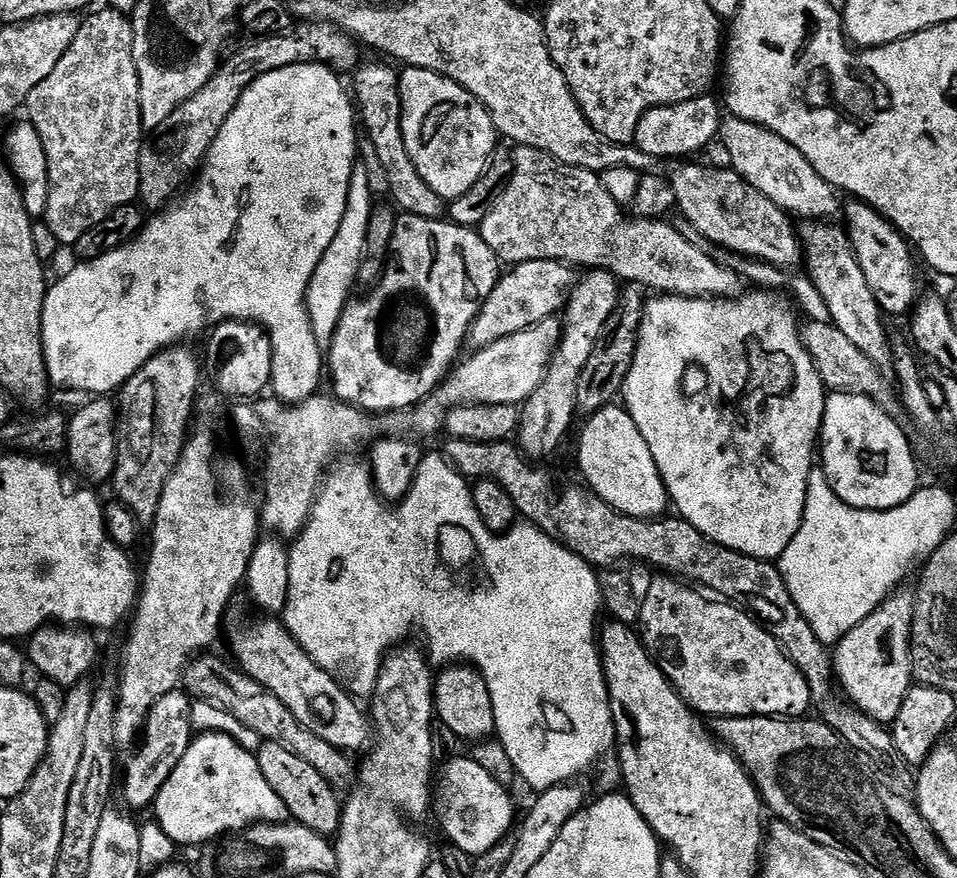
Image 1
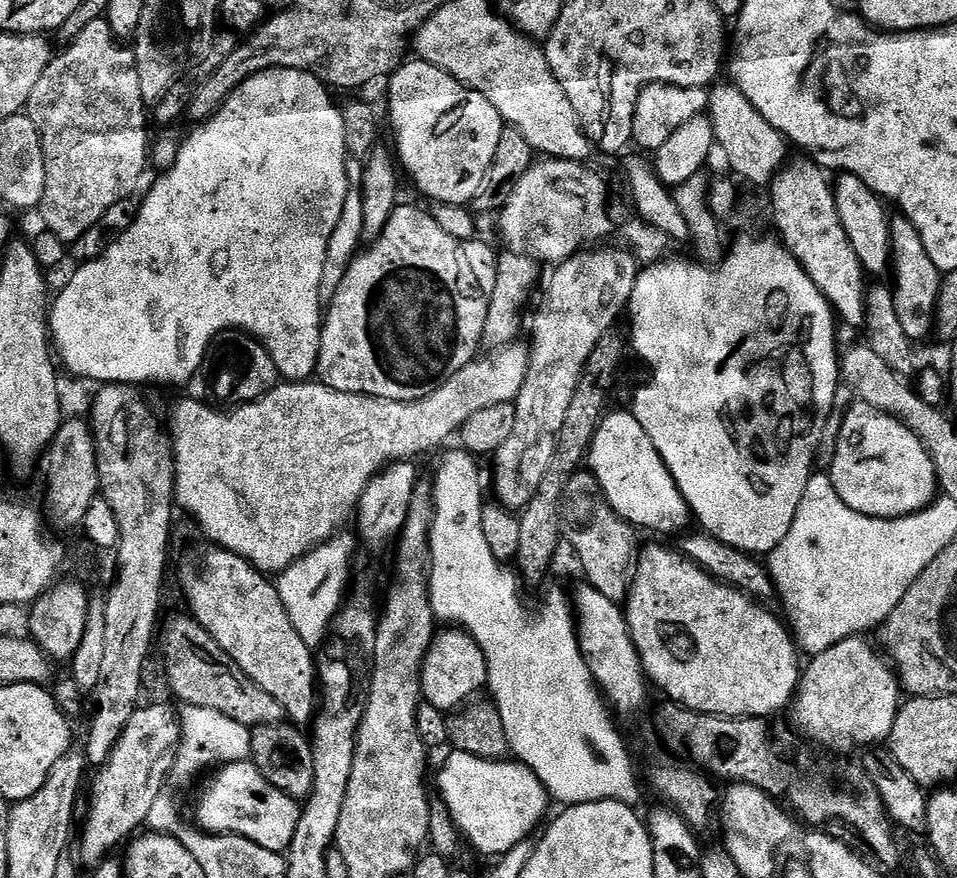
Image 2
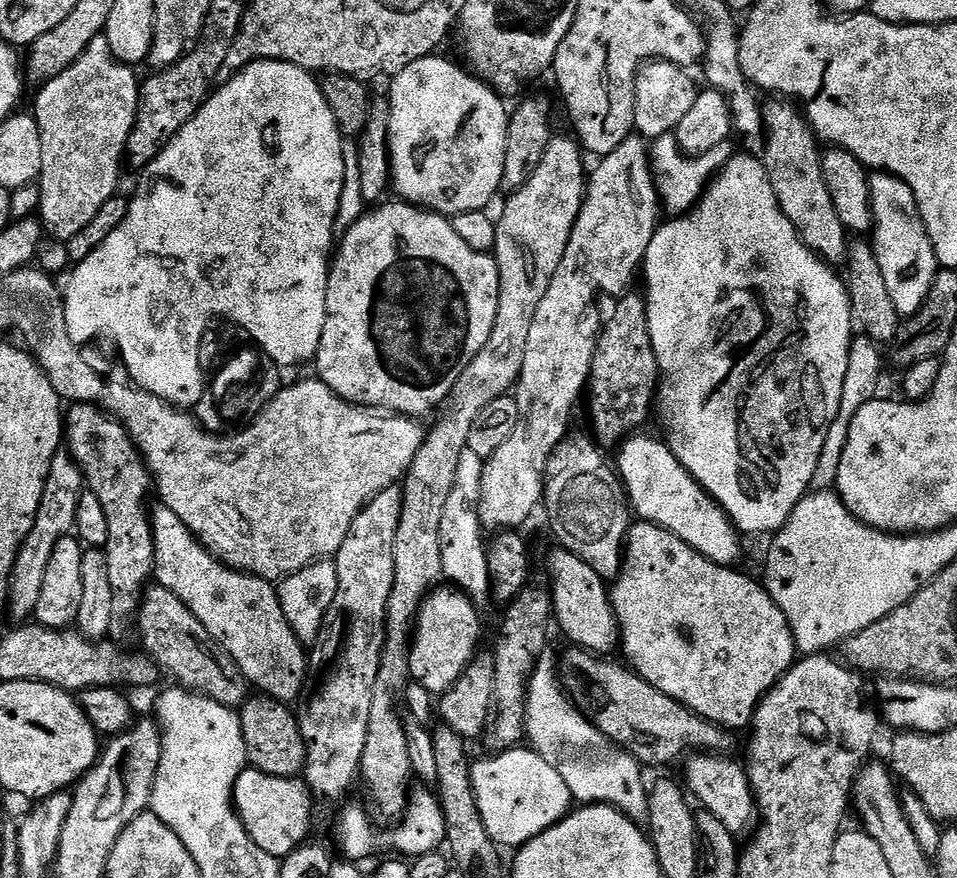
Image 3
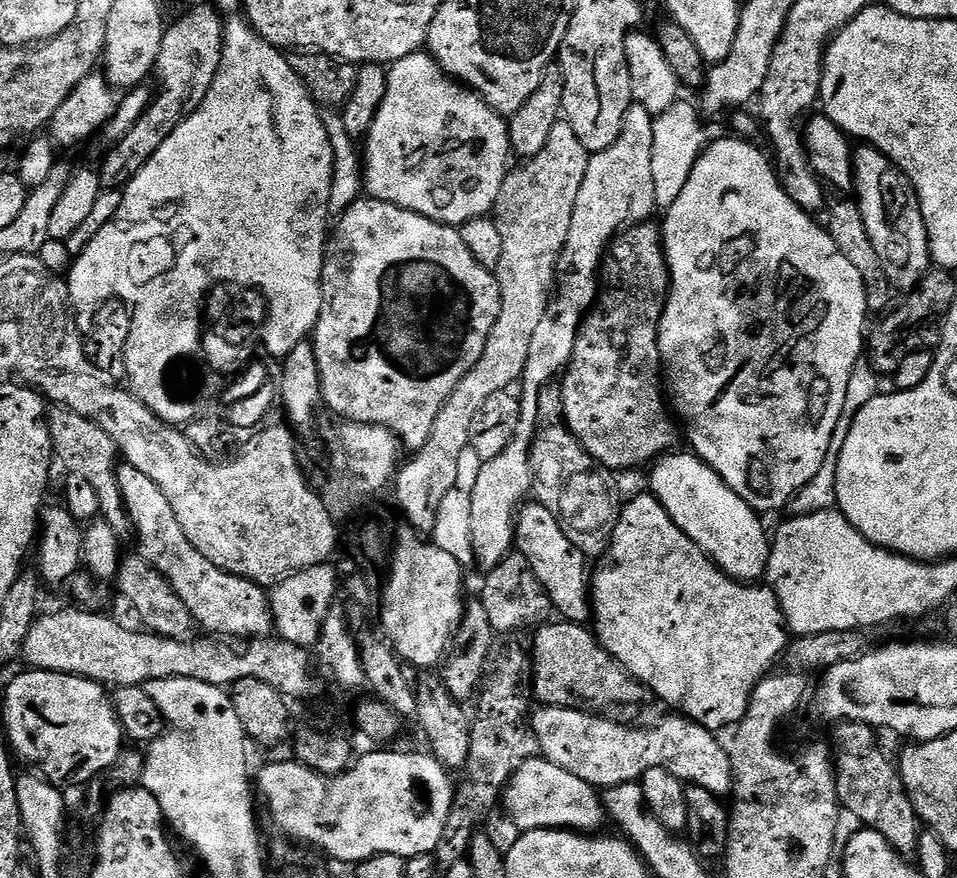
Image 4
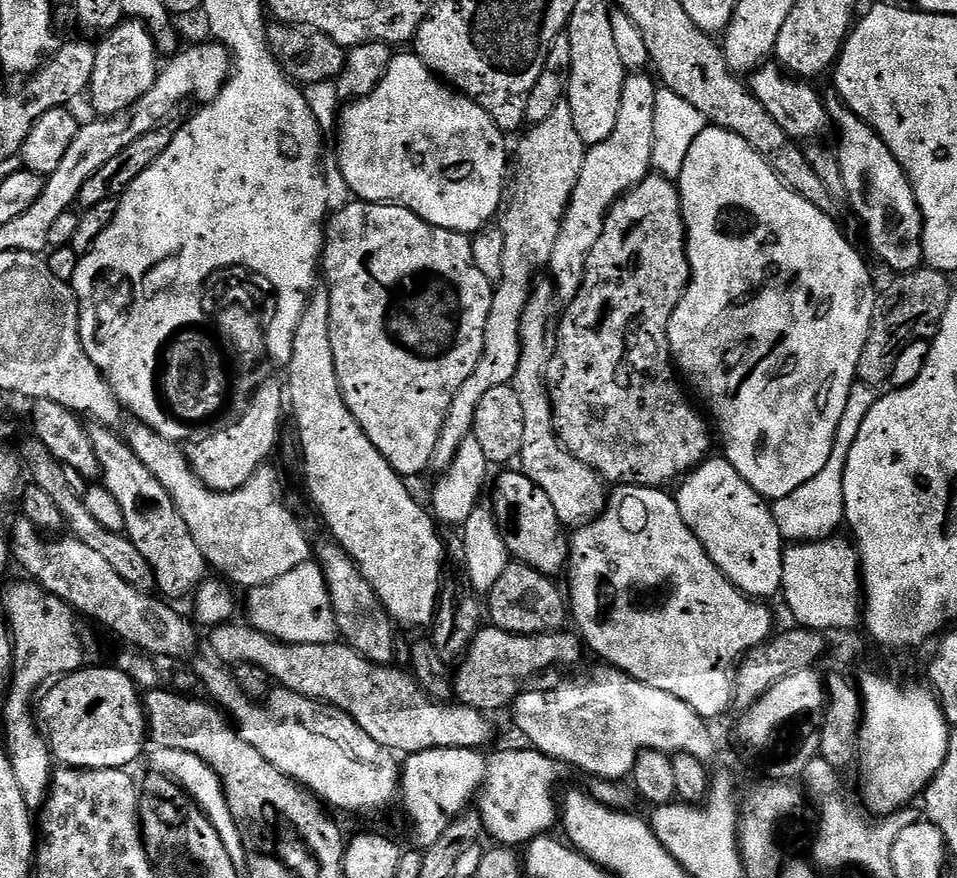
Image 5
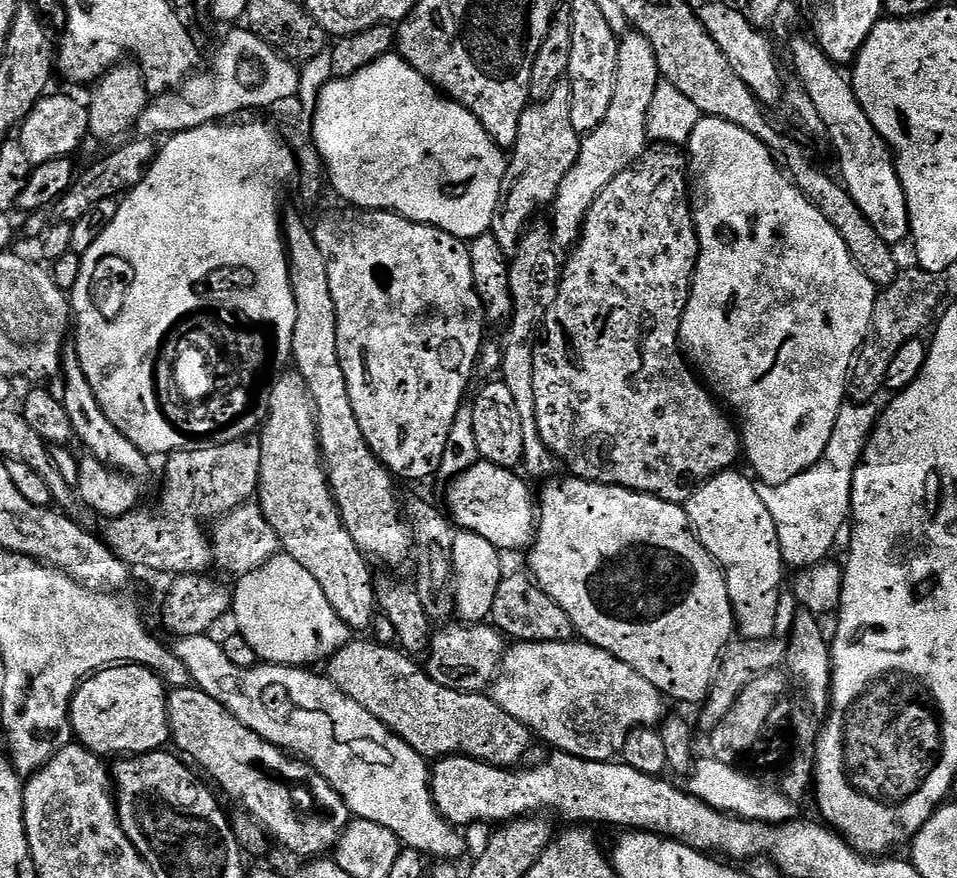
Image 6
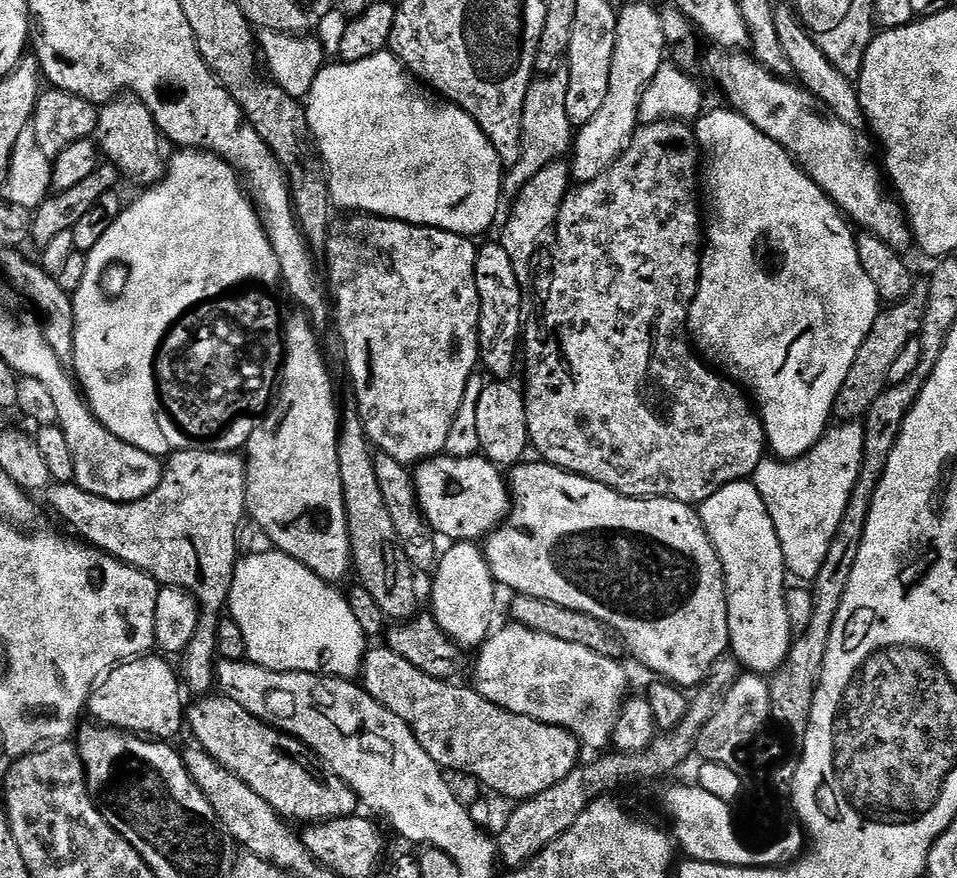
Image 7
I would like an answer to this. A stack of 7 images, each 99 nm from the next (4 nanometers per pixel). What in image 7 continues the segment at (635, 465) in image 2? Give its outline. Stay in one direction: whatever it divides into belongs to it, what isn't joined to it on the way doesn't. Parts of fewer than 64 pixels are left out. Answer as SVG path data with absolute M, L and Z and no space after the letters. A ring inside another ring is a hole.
M751 479L730 482L698 506L700 521L722 562L728 591L728 643L741 669L752 674L773 674L783 666L794 633L780 588L782 564L775 555L764 556L766 502Z

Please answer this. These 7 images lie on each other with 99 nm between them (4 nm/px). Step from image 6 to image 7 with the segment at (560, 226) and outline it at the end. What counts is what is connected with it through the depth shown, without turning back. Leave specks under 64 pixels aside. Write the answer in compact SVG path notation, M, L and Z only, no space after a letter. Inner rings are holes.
M628 4L619 9L616 18L614 38L614 62L610 66L610 86L606 99L598 109L598 114L578 129L570 153L570 176L577 185L589 184L598 174L609 168L627 150L640 124L640 98L646 86L660 68L665 67L664 27L660 22L661 13L655 12L648 4Z

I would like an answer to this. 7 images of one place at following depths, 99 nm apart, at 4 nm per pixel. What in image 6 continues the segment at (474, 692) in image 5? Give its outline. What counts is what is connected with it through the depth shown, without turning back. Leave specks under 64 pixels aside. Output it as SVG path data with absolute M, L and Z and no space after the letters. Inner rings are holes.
M452 622L433 631L432 638L428 641L424 669L432 681L448 689L484 694L492 687L505 651L505 637L491 623L470 625Z

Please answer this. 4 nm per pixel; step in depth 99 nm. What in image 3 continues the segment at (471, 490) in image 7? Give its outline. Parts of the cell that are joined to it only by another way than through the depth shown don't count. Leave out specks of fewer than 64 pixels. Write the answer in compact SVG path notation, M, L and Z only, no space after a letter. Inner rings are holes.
M553 547L553 552L548 556L548 576L552 579L550 583L550 595L552 598L552 615L555 627L560 627L564 631L564 636L575 647L585 648L588 652L594 652L597 656L607 657L612 651L617 651L620 644L620 628L616 625L616 612L612 608L612 598L609 585L578 554L567 552L565 548Z

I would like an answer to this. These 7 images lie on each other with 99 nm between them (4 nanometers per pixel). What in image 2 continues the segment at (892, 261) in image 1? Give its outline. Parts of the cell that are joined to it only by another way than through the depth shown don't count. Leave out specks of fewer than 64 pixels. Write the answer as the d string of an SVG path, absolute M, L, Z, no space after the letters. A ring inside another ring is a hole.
M841 172L835 177L834 206L838 206L838 218L842 221L842 230L846 230L846 238L850 238L850 246L854 246L854 254L858 254L858 262L862 262L865 273L872 278L889 271L892 263L892 226L890 212L887 212L885 201L862 178L849 172Z

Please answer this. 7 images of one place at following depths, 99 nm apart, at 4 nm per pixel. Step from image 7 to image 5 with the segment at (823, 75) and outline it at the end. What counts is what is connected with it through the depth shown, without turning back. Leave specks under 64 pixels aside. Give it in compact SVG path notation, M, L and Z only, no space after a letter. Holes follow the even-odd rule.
M825 95L823 101L828 107L828 119L834 132L836 128L834 151L842 170L842 182L846 182L847 203L852 204L857 218L864 223L877 258L886 267L893 268L893 273L915 272L924 259L924 220L920 217L920 207L908 175L902 170L898 158L894 158L890 146L886 146L879 134L858 118L858 114L851 112L839 96Z

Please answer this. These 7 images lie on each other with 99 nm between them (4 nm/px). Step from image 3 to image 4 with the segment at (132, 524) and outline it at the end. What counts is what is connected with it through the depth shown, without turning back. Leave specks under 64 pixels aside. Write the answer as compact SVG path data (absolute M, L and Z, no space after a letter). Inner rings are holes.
M52 406L48 409L48 429L50 430L50 442L52 443L52 455L65 469L69 476L77 476L87 482L96 491L100 516L106 522L110 522L110 530L119 538L132 532L132 523L128 520L128 511L124 508L122 490L118 490L118 478L116 469L118 467L118 453L116 443L90 418L82 418L69 408Z

